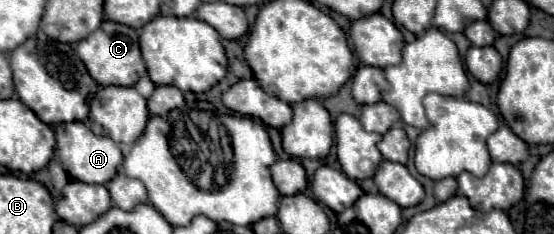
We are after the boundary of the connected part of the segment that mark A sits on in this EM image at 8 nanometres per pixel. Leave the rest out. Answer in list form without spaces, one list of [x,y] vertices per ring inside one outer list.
[[[83,122],[57,124],[55,138],[57,138],[57,156],[61,160],[61,166],[73,180],[87,184],[107,184],[121,168],[123,154],[117,142],[113,142],[109,136],[93,134],[91,128]]]

